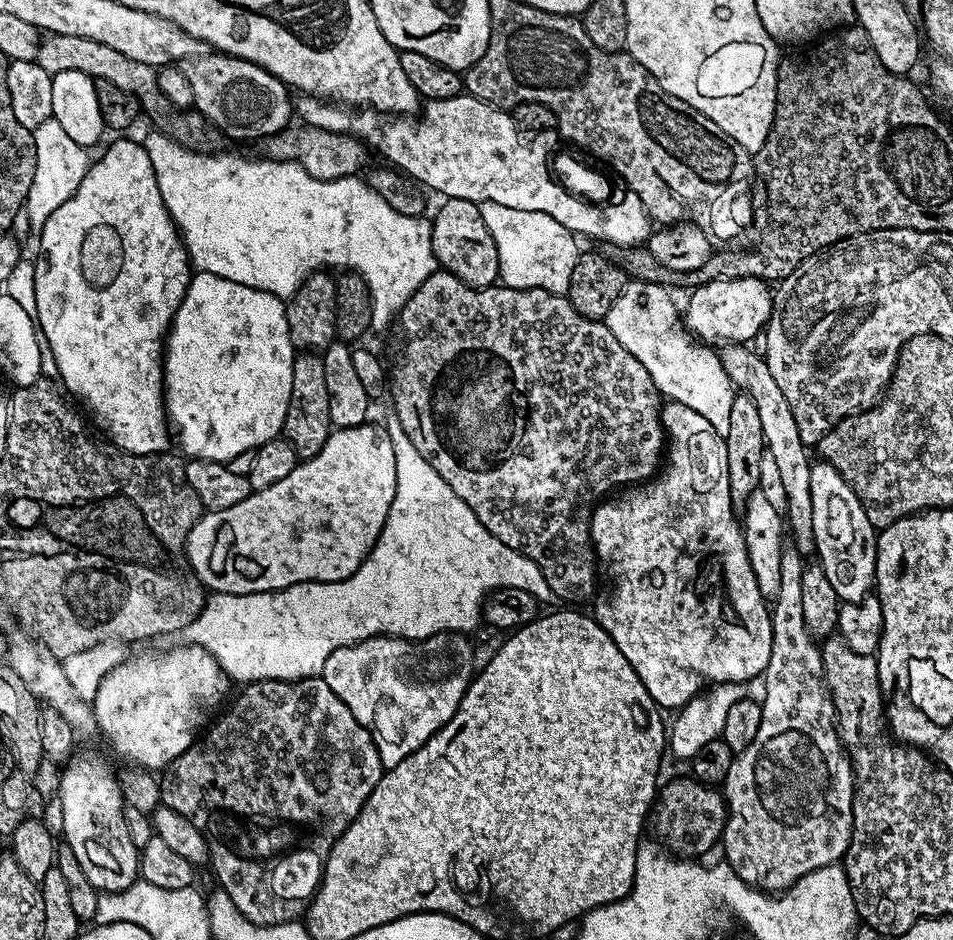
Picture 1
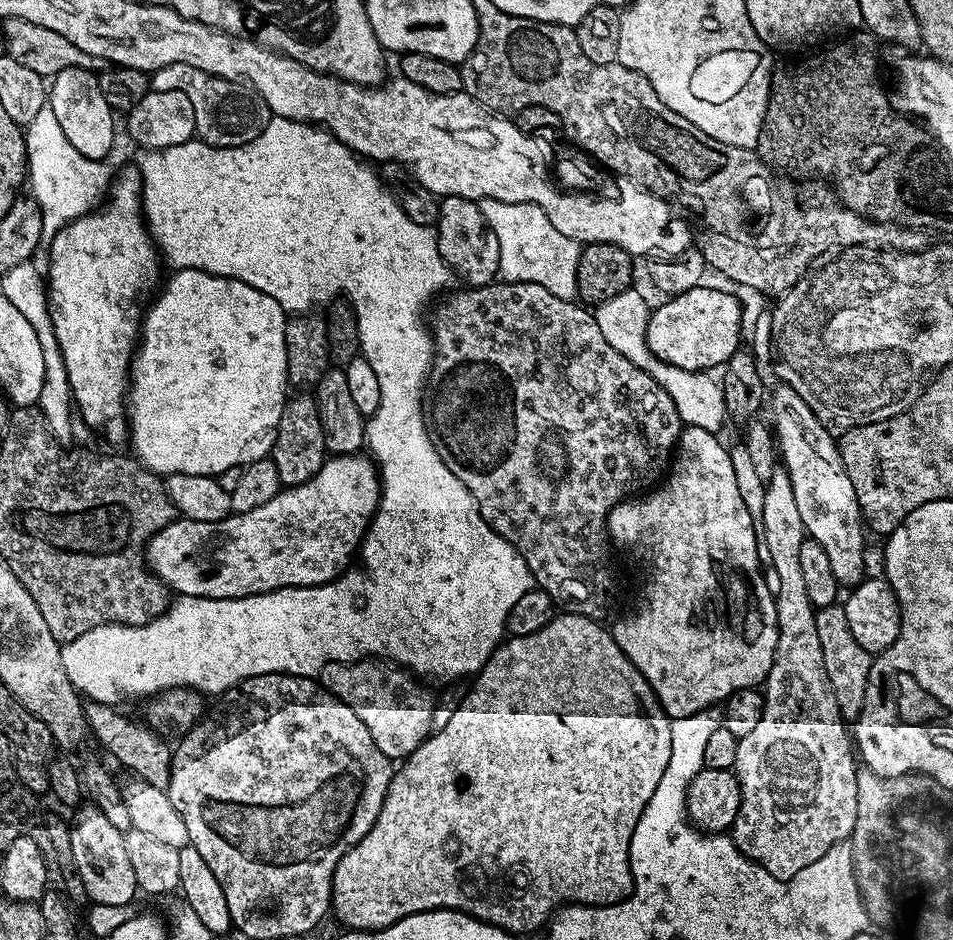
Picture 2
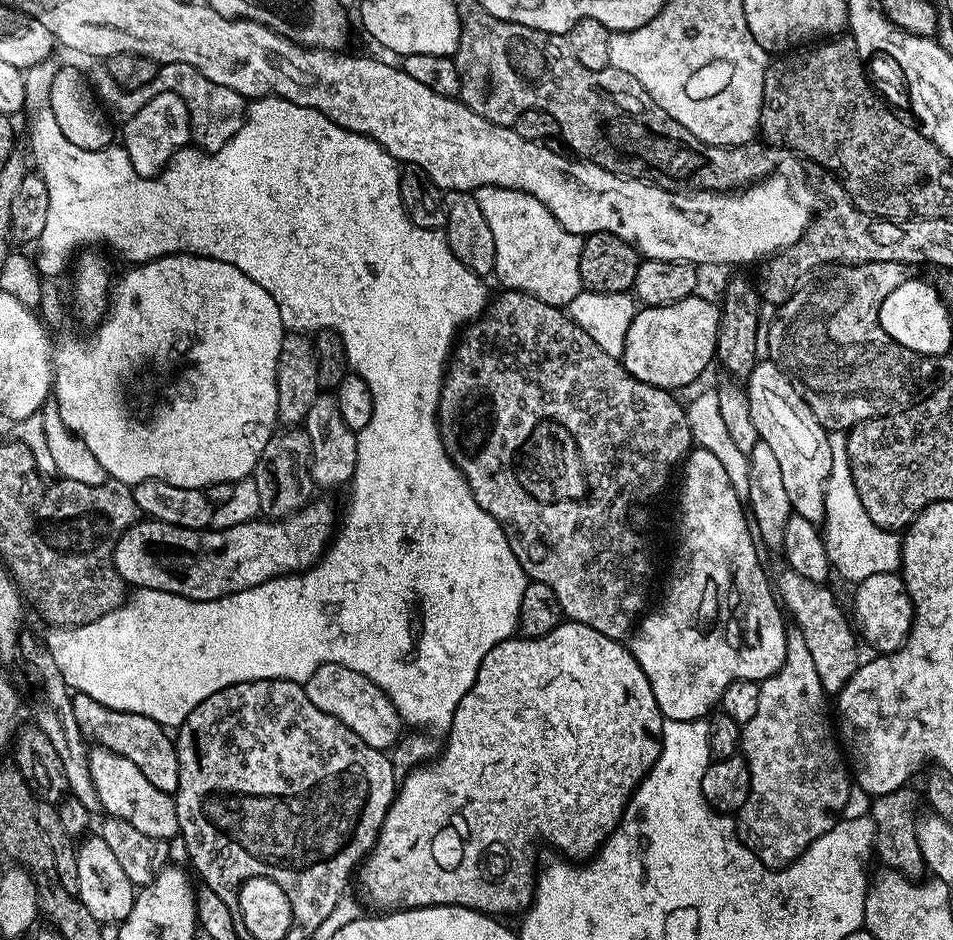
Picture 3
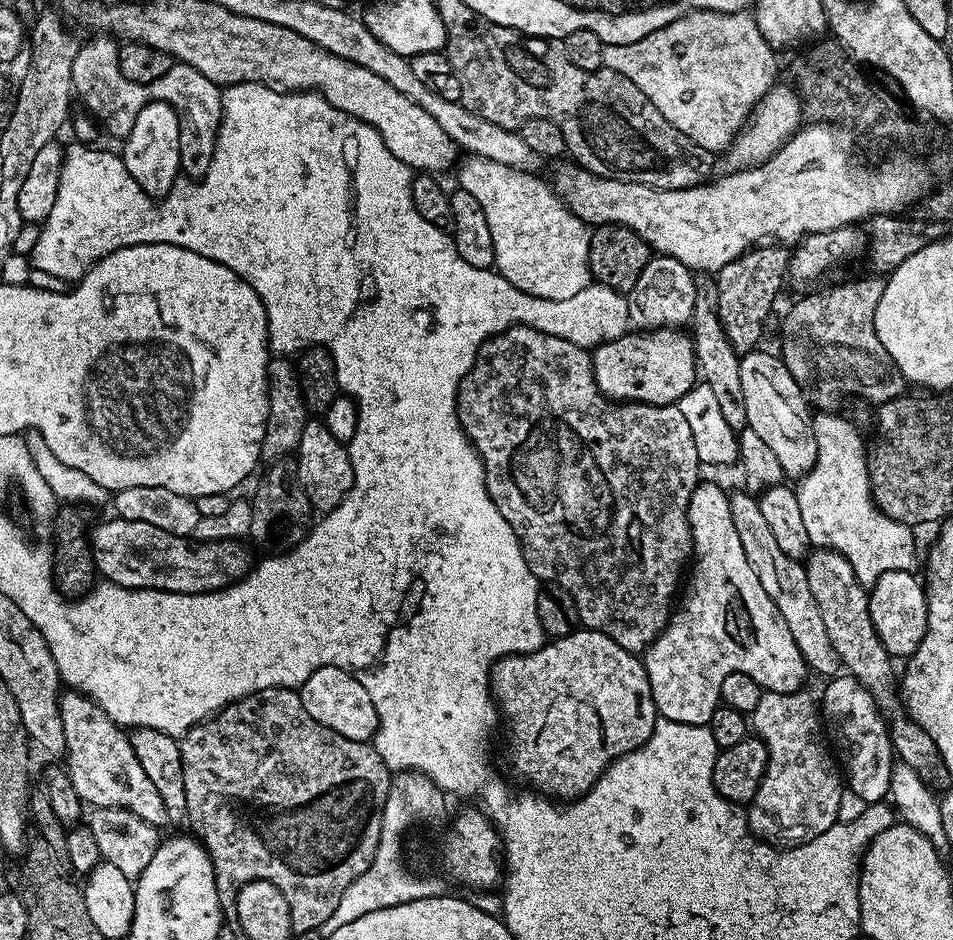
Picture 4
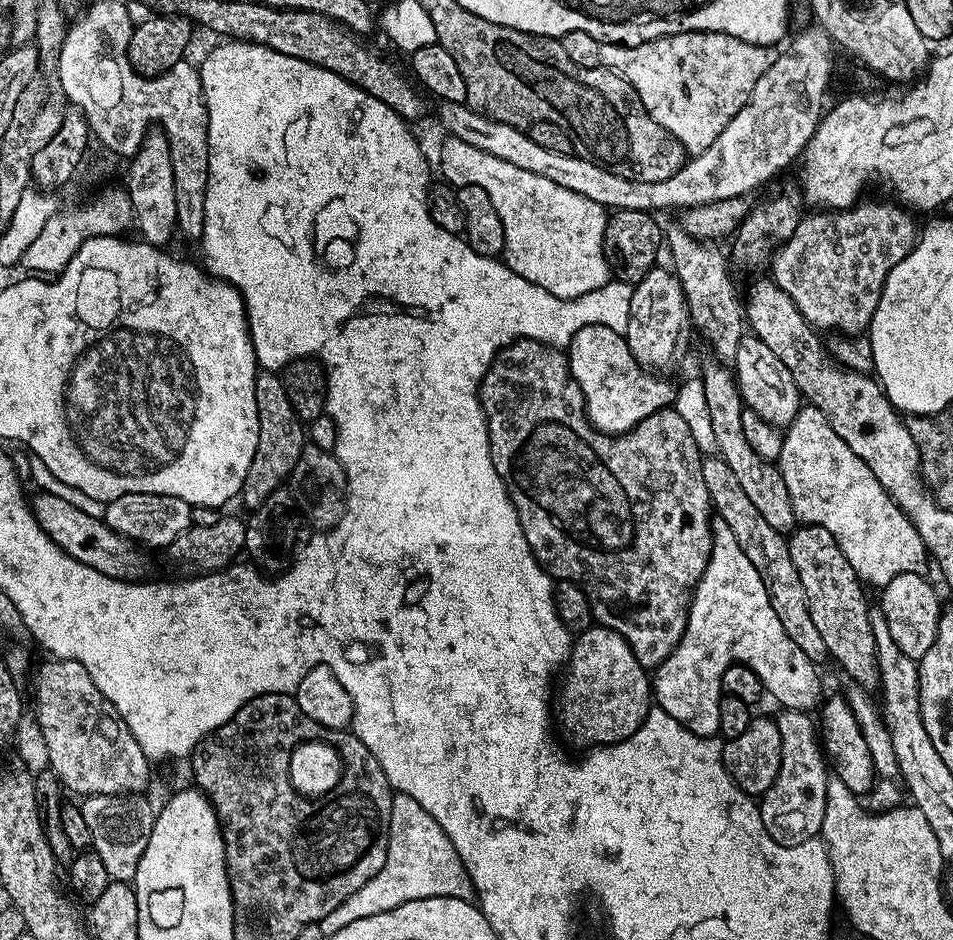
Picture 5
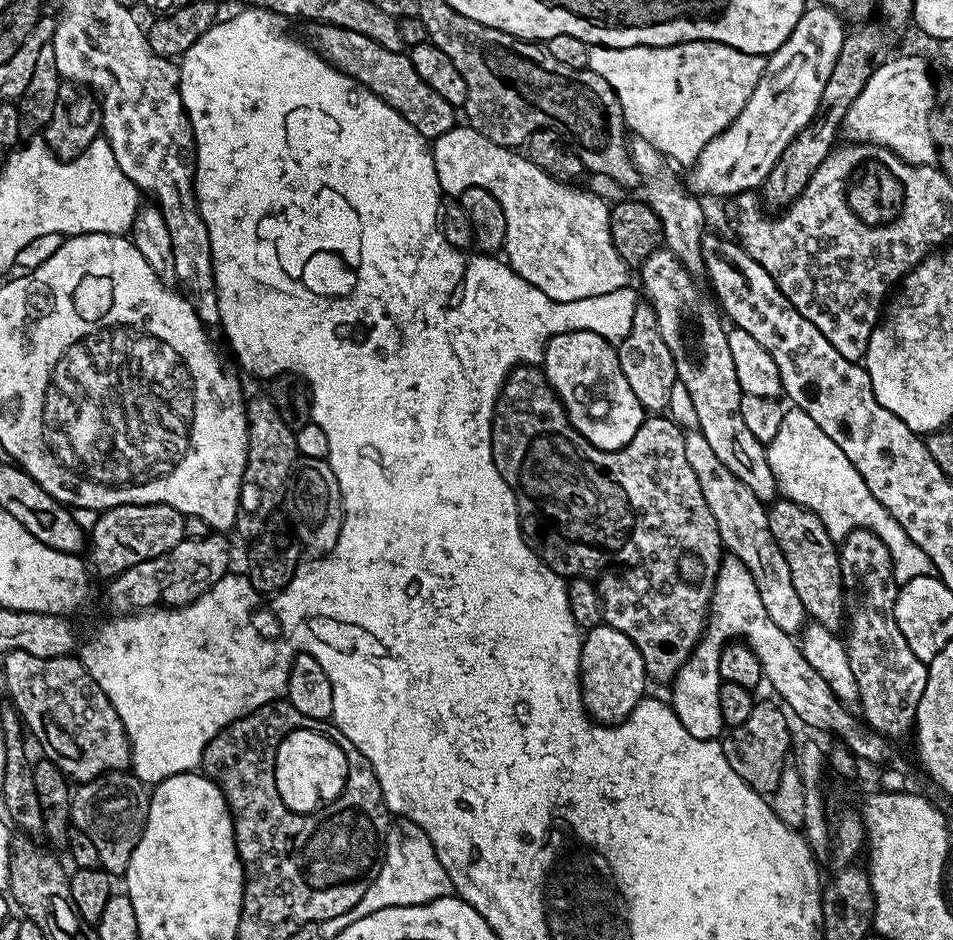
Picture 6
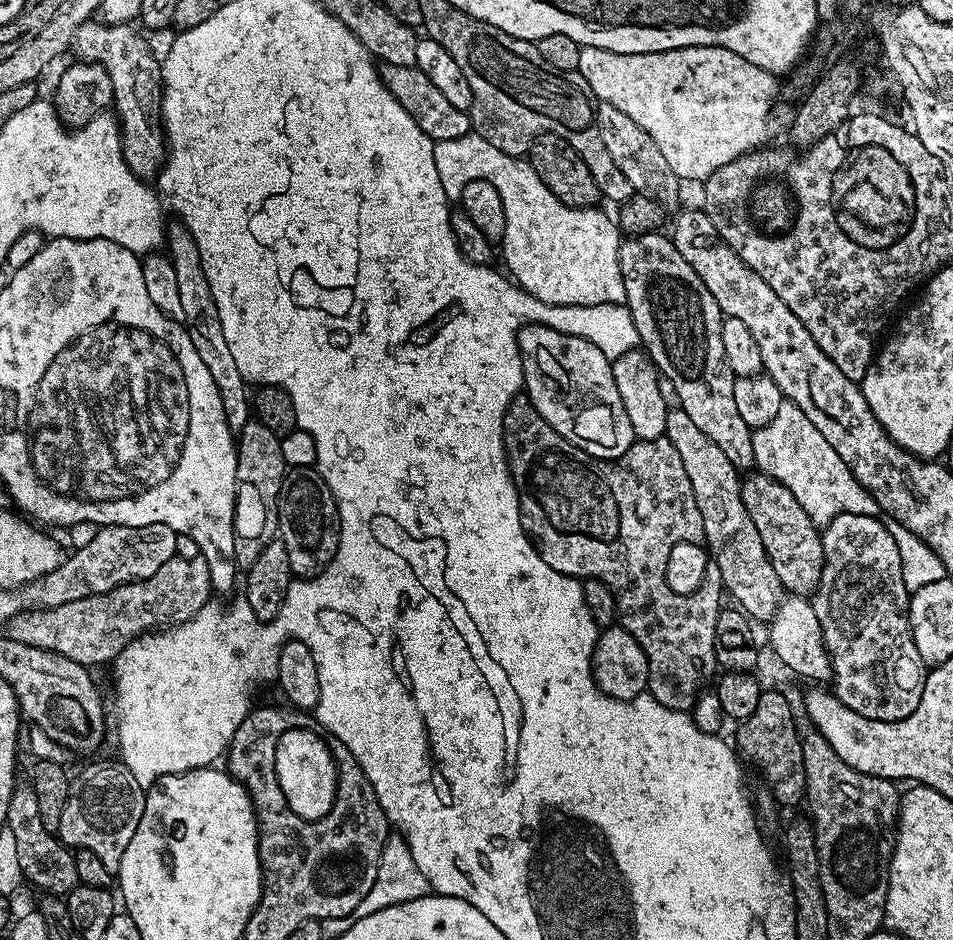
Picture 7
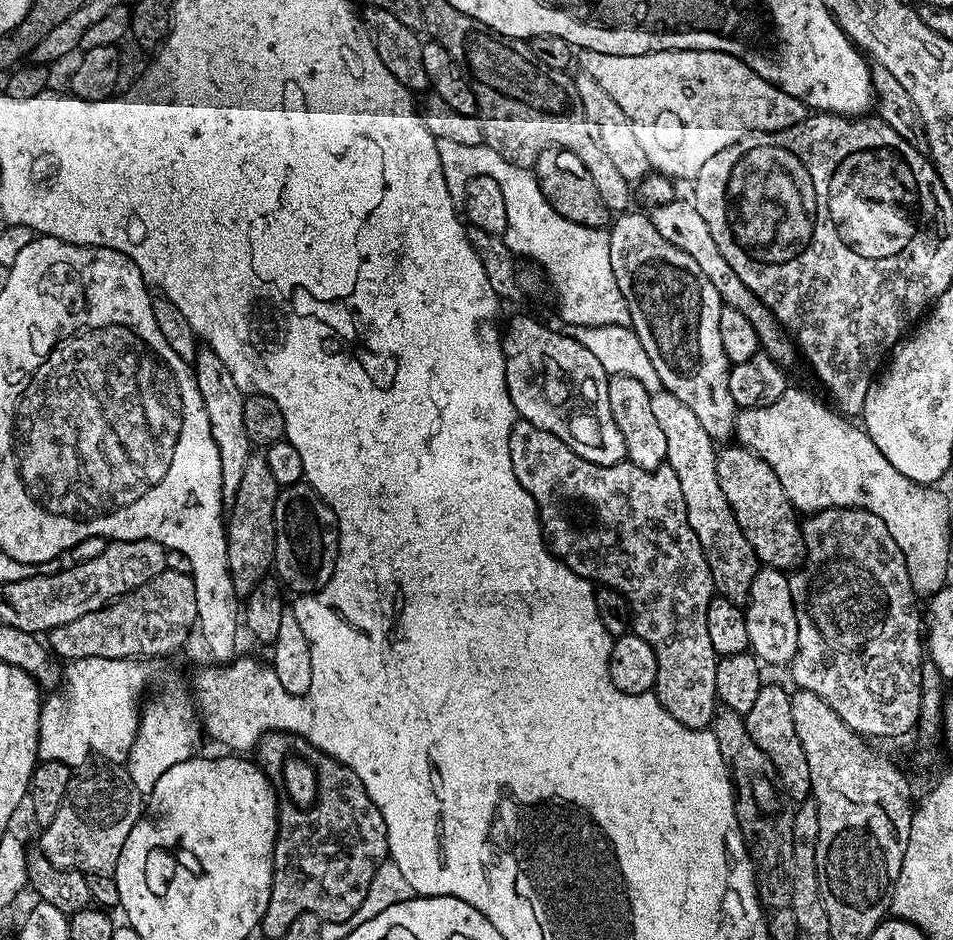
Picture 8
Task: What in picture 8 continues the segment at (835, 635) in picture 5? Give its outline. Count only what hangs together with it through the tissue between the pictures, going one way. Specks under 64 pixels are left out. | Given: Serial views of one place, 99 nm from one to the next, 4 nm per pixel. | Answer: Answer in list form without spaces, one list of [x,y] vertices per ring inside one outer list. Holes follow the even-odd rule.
[[[743,445],[723,447],[716,457],[719,486],[734,510],[735,520],[750,542],[757,561],[763,567],[783,572],[799,567],[805,558],[803,527],[792,507],[778,476],[764,459],[758,458]]]

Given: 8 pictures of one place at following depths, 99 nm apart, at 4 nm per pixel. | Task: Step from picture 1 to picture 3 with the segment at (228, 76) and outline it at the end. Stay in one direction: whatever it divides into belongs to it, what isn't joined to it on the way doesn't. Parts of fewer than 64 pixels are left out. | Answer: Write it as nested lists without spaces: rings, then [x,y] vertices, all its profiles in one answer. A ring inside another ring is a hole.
[[[185,64],[163,65],[157,71],[154,82],[129,92],[117,86],[114,78],[110,78],[107,67],[100,66],[96,72],[96,80],[94,76],[94,91],[101,105],[107,106],[113,113],[115,113],[114,111],[121,112],[121,117],[124,118],[133,116],[135,112],[142,110],[142,106],[146,106],[146,102],[150,102],[150,98],[154,98],[158,94],[163,92],[178,94],[178,98],[182,98],[182,102],[186,102],[186,110],[190,114],[191,143],[197,144],[200,147],[197,149],[204,154],[222,150],[222,146],[226,146],[226,142],[230,142],[230,138],[234,138],[234,134],[238,134],[246,115],[245,96],[230,90],[230,86],[218,86],[218,82],[210,82],[210,78],[206,78],[206,74],[202,74],[194,66]]]

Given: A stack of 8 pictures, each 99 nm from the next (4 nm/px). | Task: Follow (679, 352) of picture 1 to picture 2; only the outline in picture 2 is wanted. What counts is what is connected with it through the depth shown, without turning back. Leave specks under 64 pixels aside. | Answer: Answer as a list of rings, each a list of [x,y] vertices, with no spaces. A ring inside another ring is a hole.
[[[635,287],[628,288],[595,309],[594,315],[598,322],[598,330],[602,330],[602,338],[606,338],[606,342],[610,342],[610,346],[614,346],[614,350],[618,350],[622,358],[630,358],[634,366],[638,366],[643,372],[649,372],[663,386],[666,394],[674,398],[674,406],[685,425],[717,433],[720,430],[721,420],[723,422],[726,416],[724,395],[719,383],[715,379],[712,381],[707,371],[687,372],[665,364],[663,360],[657,360],[652,355],[644,337],[650,315],[650,304],[644,301],[642,293],[636,291]]]

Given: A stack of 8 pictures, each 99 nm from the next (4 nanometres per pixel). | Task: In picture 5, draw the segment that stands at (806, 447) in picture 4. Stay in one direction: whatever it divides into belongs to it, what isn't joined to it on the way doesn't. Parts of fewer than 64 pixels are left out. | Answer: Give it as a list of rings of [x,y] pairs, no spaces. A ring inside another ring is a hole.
[[[745,334],[742,342],[738,342],[738,354],[734,361],[736,384],[740,388],[741,401],[750,410],[757,412],[766,422],[777,426],[791,424],[796,411],[802,406],[800,391],[796,389],[794,378],[786,366],[782,366],[782,358],[766,346],[757,336]]]

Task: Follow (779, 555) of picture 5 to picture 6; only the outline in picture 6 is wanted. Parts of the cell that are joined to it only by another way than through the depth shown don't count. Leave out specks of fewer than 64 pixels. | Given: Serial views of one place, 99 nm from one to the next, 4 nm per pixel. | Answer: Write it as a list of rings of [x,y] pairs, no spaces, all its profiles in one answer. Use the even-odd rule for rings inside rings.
[[[698,430],[685,431],[686,459],[689,460],[694,474],[698,474],[698,486],[702,486],[702,498],[706,498],[706,506],[710,506],[710,514],[714,514],[714,522],[718,522],[718,534],[725,549],[743,562],[746,570],[754,578],[754,586],[762,598],[762,606],[766,606],[766,614],[778,630],[789,634],[800,634],[806,628],[806,615],[802,601],[794,590],[790,569],[782,552],[770,532],[768,511],[765,501],[760,500],[743,482],[738,482],[734,474],[714,455],[710,442]]]

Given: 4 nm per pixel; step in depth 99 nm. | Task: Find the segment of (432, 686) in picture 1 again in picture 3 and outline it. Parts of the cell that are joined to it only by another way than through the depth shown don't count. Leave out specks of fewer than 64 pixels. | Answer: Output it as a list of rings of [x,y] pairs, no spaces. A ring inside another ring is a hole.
[[[324,664],[314,670],[312,677],[306,681],[306,687],[310,702],[314,702],[318,710],[338,718],[347,728],[354,730],[354,734],[358,734],[366,746],[388,750],[400,740],[402,721],[395,706],[377,684],[358,674],[358,670],[350,670],[341,664]]]

